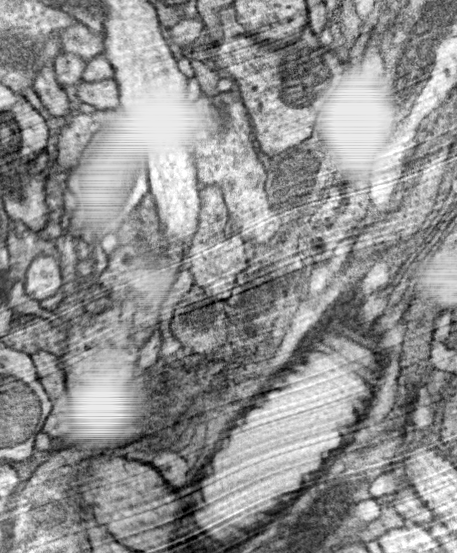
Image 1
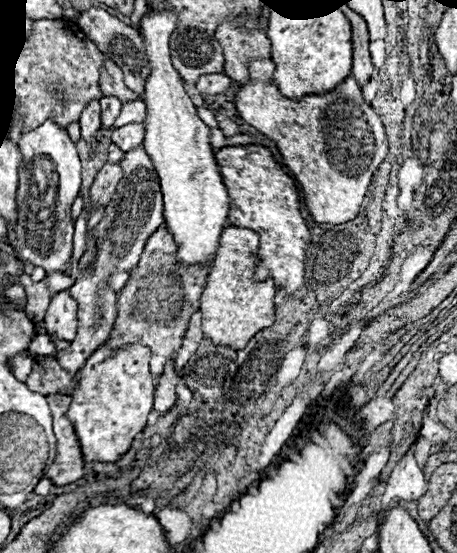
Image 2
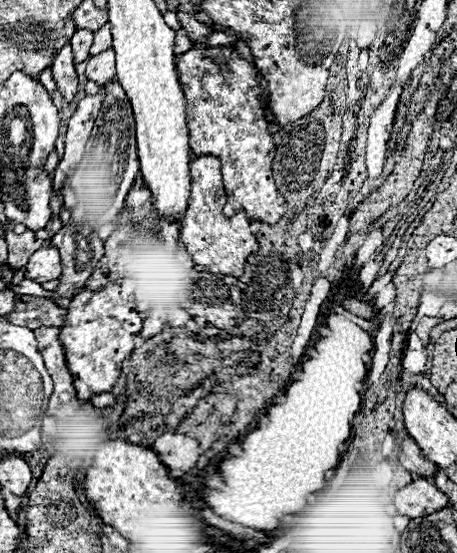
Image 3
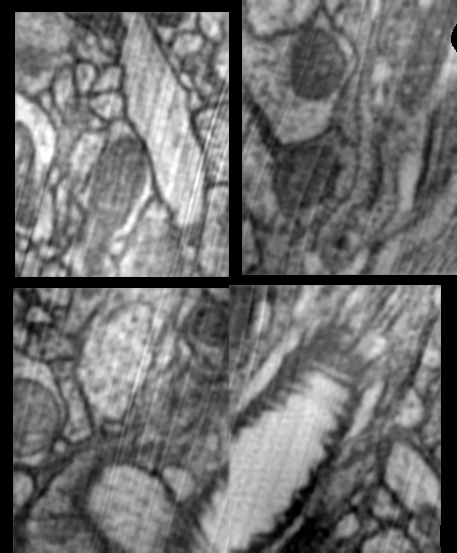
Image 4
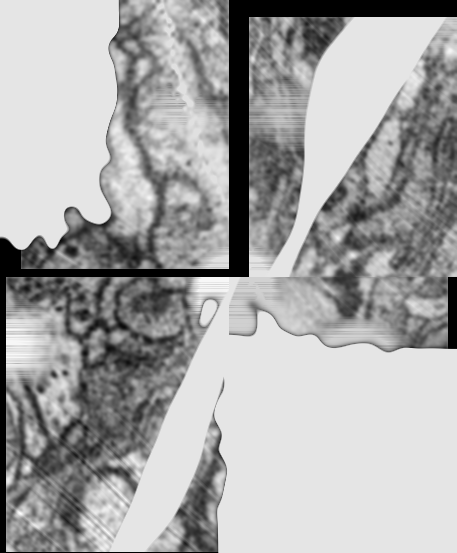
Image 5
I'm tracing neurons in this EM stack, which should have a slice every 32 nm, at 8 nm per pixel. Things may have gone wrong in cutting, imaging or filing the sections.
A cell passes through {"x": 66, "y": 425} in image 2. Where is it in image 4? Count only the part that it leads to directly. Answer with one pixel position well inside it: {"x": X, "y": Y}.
{"x": 79, "y": 428}

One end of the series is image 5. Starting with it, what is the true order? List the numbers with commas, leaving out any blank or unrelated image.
5, 1, 3, 4, 2

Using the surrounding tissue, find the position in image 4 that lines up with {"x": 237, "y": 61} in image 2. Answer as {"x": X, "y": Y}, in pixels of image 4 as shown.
{"x": 211, "y": 17}

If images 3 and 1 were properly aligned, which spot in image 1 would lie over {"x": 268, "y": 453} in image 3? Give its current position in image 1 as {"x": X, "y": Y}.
{"x": 228, "y": 471}

